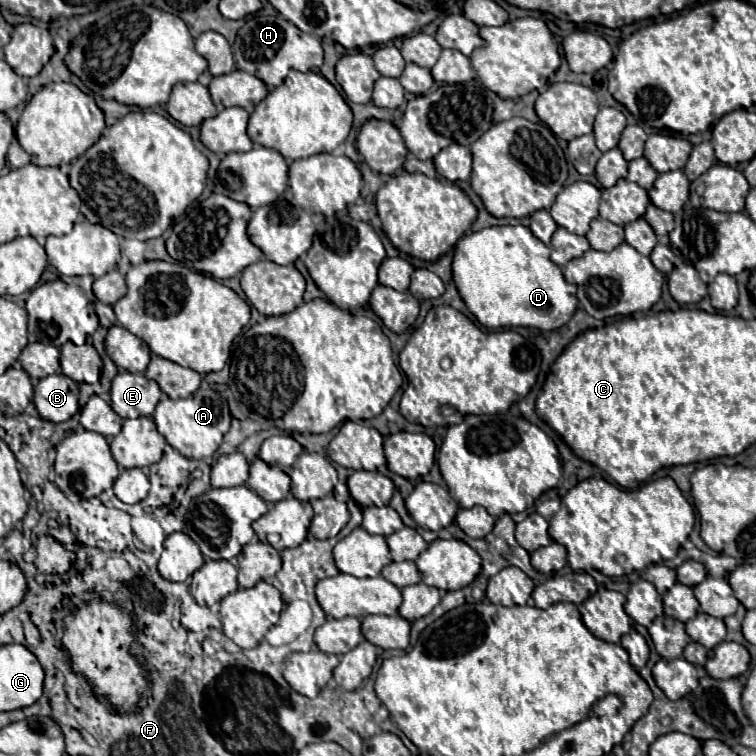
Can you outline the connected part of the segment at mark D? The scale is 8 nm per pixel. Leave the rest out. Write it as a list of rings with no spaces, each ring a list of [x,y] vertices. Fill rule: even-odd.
[[[524,225],[486,227],[464,235],[454,249],[452,277],[470,313],[488,329],[534,327],[540,331],[552,331],[566,325],[578,307],[576,285],[568,283],[562,275],[562,269],[550,261],[550,247],[540,243],[540,239],[536,239]]]

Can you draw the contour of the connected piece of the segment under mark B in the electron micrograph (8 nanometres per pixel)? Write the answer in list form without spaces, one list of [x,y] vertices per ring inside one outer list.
[[[48,375],[40,379],[34,387],[34,405],[42,419],[52,423],[68,421],[74,413],[78,413],[78,384],[66,375]]]

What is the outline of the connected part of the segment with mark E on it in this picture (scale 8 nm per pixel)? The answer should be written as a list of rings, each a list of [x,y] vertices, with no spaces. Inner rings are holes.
[[[120,371],[112,381],[112,409],[122,419],[152,415],[162,391],[156,381],[146,379],[142,373]]]

